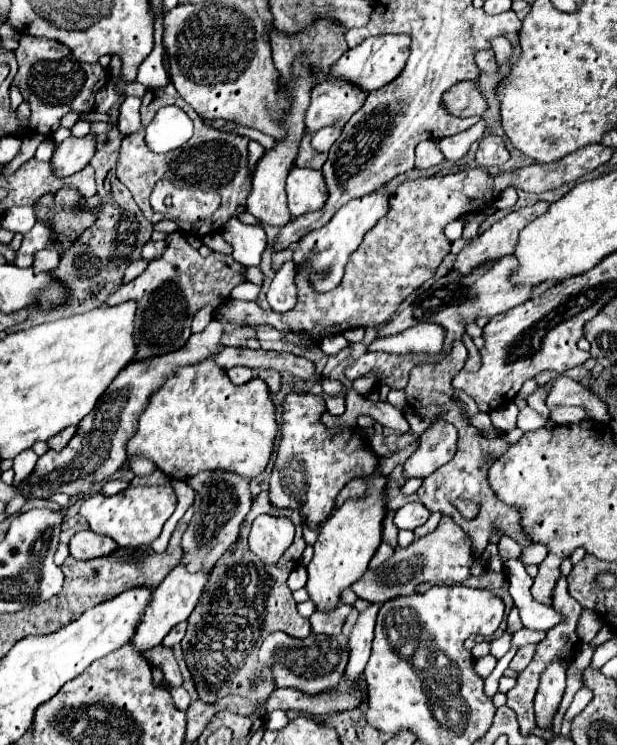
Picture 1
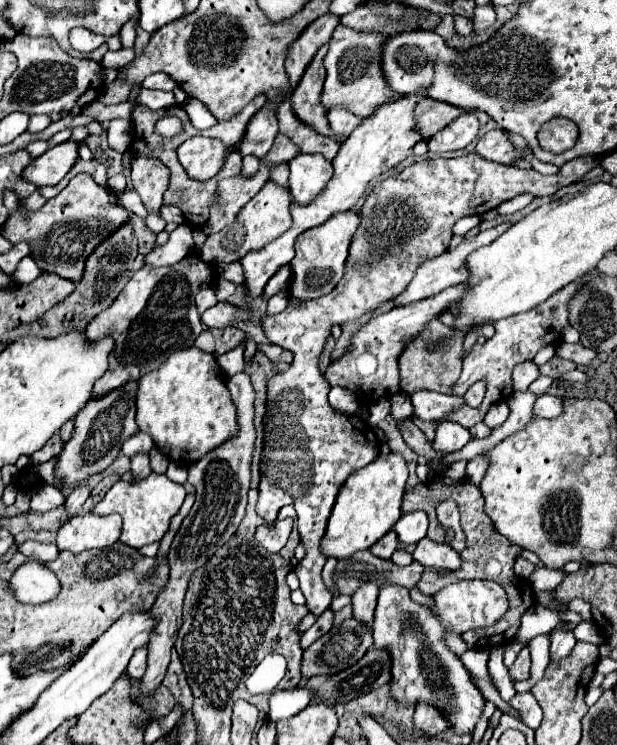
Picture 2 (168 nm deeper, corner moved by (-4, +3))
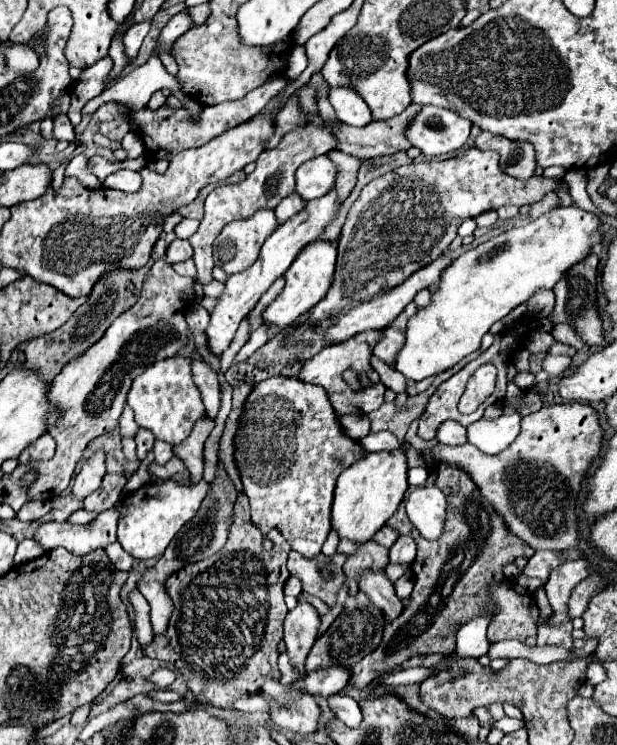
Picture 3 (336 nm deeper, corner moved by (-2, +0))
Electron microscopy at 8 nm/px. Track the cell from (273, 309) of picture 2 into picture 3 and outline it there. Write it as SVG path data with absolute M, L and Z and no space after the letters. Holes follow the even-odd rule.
M260 325L252 335L250 335L250 339L248 339L248 343L238 351L238 355L236 355L236 359L234 361L244 361L246 357L250 357L258 347L262 347L268 339L270 339L270 335L272 335L272 331L268 331L270 327L268 325Z

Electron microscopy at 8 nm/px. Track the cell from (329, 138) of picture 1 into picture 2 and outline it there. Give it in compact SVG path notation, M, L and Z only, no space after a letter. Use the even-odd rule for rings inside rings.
M340 106L340 108L332 108L328 112L328 120L330 120L332 132L348 134L348 132L352 132L352 128L356 128L356 124L360 124L362 116L356 116L354 112L348 112L348 108Z

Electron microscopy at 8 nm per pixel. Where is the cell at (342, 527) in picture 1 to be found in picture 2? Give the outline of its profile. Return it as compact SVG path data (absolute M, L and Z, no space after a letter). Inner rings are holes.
M380 454L372 464L360 472L352 472L348 482L342 484L332 516L328 520L326 534L322 538L322 552L338 560L350 558L358 550L368 550L378 542L400 518L402 494L408 480L408 466L400 454Z

